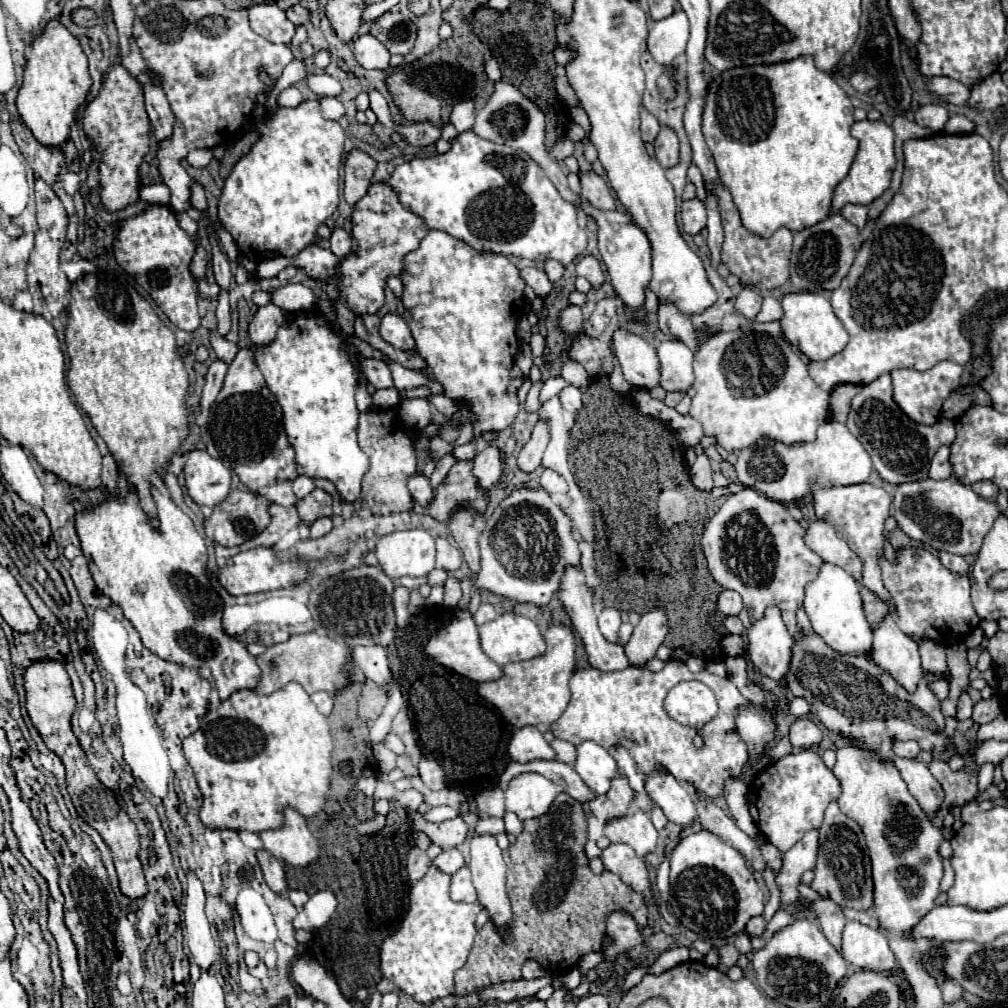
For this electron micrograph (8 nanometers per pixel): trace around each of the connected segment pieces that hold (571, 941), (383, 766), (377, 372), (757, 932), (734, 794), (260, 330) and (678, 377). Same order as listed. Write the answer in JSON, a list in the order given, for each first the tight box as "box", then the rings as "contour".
[{"box":[454,793,648,995],"contour":[[[560,793],[546,815],[540,819],[526,819],[524,829],[518,835],[516,843],[510,843],[508,849],[504,849],[504,861],[508,865],[508,879],[506,889],[514,911],[512,921],[512,935],[508,941],[474,941],[474,947],[470,951],[468,961],[462,969],[454,975],[454,995],[468,995],[472,991],[478,991],[480,987],[486,987],[490,983],[502,983],[502,981],[518,981],[520,969],[524,961],[534,959],[542,965],[544,971],[554,975],[566,975],[570,969],[574,969],[586,953],[598,953],[602,951],[602,941],[606,933],[606,921],[610,913],[618,909],[626,909],[628,915],[634,917],[638,923],[638,929],[644,929],[648,923],[648,909],[642,901],[642,897],[628,885],[620,881],[614,873],[592,873],[588,867],[588,857],[584,853],[586,843],[586,817],[582,803],[568,797],[566,793]]]},{"box":[372,742,396,771],"contour":[[[383,742],[380,746],[374,746],[372,750],[378,763],[378,771],[392,771],[396,767],[396,755],[390,749],[386,749]]]},{"box":[360,359,392,389],"contour":[[[362,359],[360,369],[362,369],[366,381],[370,385],[374,385],[374,389],[388,389],[388,387],[392,387],[392,373],[390,373],[390,369],[388,369],[388,365],[384,361]]]},{"box":[746,917,766,937],"contour":[[[752,917],[746,925],[746,933],[750,937],[760,937],[766,931],[766,921],[762,917]]]},{"box":[724,779,758,839],"contour":[[[728,779],[724,797],[726,797],[728,807],[732,811],[732,817],[734,817],[734,821],[736,821],[740,831],[744,831],[748,837],[756,839],[758,837],[758,829],[756,829],[756,825],[754,825],[754,821],[752,821],[752,817],[748,813],[748,799],[746,799],[746,795],[748,795],[748,785],[744,781]]]},{"box":[248,303,286,345],"contour":[[[268,303],[264,307],[260,307],[256,311],[256,315],[252,317],[250,325],[248,325],[248,335],[256,345],[266,345],[268,341],[272,341],[272,337],[276,335],[276,329],[286,321],[286,313]]]},{"box":[658,339,694,391],"contour":[[[668,339],[658,347],[660,385],[666,391],[686,391],[694,383],[692,359],[694,353],[678,339]]]}]

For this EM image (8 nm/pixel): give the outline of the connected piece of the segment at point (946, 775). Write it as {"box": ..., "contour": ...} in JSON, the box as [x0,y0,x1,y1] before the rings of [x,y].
{"box":[928,759,978,809],"contour":[[[938,759],[930,761],[928,769],[944,789],[944,801],[940,809],[964,805],[966,801],[978,795],[978,773],[976,771],[970,771],[966,767],[960,771],[952,771],[946,761],[938,761]]]}

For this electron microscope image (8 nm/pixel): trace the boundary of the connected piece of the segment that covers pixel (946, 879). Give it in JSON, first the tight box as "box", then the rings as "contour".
{"box":[940,859,954,893],"contour":[[[944,859],[944,877],[942,877],[942,881],[940,881],[940,891],[944,893],[944,891],[948,891],[952,885],[954,885],[954,871],[952,871],[950,861]]]}

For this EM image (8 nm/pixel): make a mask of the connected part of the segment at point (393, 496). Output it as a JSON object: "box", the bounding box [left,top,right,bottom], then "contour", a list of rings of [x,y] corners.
{"box":[358,409,416,513],"contour":[[[374,409],[360,415],[358,445],[370,459],[370,469],[362,479],[360,499],[374,499],[374,513],[396,513],[412,509],[412,495],[408,493],[406,479],[416,473],[416,451],[410,439],[410,429],[398,419],[398,409]]]}

